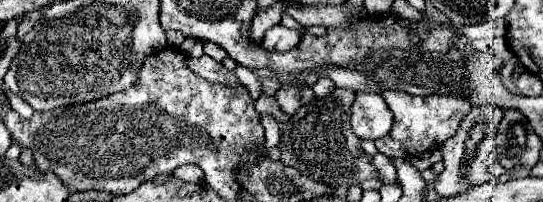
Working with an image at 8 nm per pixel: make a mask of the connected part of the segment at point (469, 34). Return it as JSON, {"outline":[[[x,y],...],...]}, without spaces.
{"outline":[[[504,18],[488,20],[487,22],[464,26],[461,33],[470,40],[506,37],[507,25]]]}

